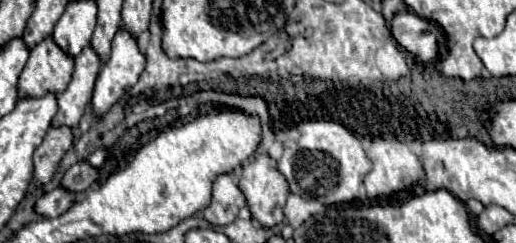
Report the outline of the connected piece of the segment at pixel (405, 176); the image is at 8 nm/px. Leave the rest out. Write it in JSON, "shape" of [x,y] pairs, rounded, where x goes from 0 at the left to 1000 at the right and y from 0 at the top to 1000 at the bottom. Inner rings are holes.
{"shape":[[[725,576],[709,626],[721,700],[705,741],[713,815],[740,815],[795,774],[818,733],[810,642],[771,576]]]}

